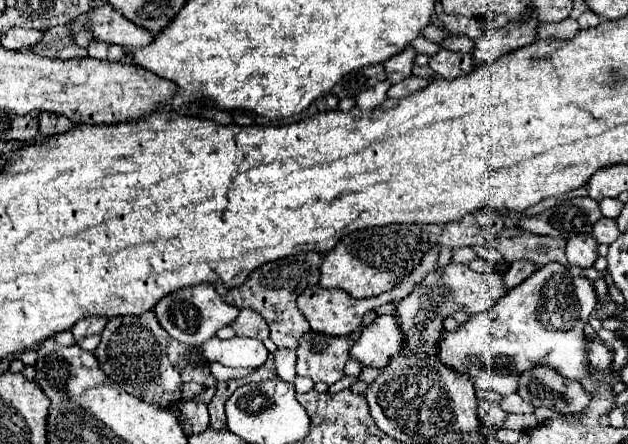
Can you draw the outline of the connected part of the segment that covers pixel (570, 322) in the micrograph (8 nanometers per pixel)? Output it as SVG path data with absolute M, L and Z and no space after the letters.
M549 263L537 269L521 285L509 289L501 299L497 299L497 303L491 309L469 315L469 319L461 323L455 331L443 329L443 337L437 343L437 359L445 363L445 367L467 375L477 389L493 389L501 395L513 395L513 385L519 383L521 373L539 365L553 367L559 375L565 375L573 381L581 381L583 377L591 377L587 339L583 327L587 325L595 305L597 295L587 277L573 277L567 267L559 263Z

